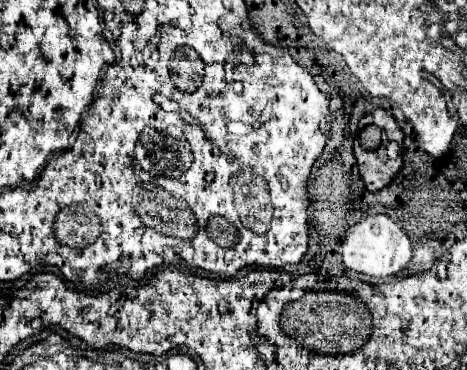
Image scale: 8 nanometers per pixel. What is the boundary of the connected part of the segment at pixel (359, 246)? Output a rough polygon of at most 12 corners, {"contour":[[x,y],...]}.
{"contour":[[370,216],[348,229],[346,268],[388,278],[412,246],[400,224]]}

